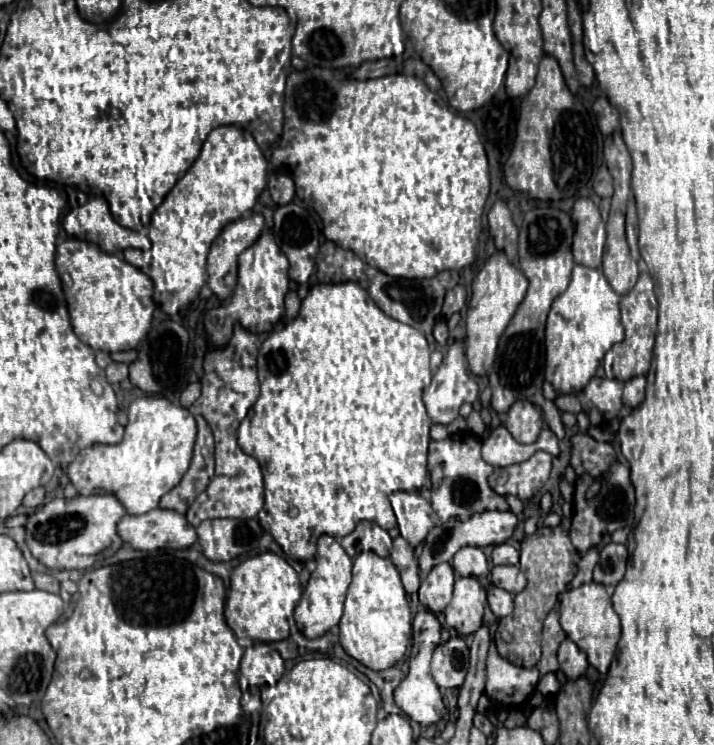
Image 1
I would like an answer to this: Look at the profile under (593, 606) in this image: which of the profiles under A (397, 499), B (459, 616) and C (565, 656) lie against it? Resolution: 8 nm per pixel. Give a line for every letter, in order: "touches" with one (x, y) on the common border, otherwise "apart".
A: apart
B: apart
C: touches (579, 648)

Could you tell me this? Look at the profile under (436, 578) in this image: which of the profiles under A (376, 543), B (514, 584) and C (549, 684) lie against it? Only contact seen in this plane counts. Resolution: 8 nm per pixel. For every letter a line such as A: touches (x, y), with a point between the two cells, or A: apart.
A: apart
B: apart
C: apart

